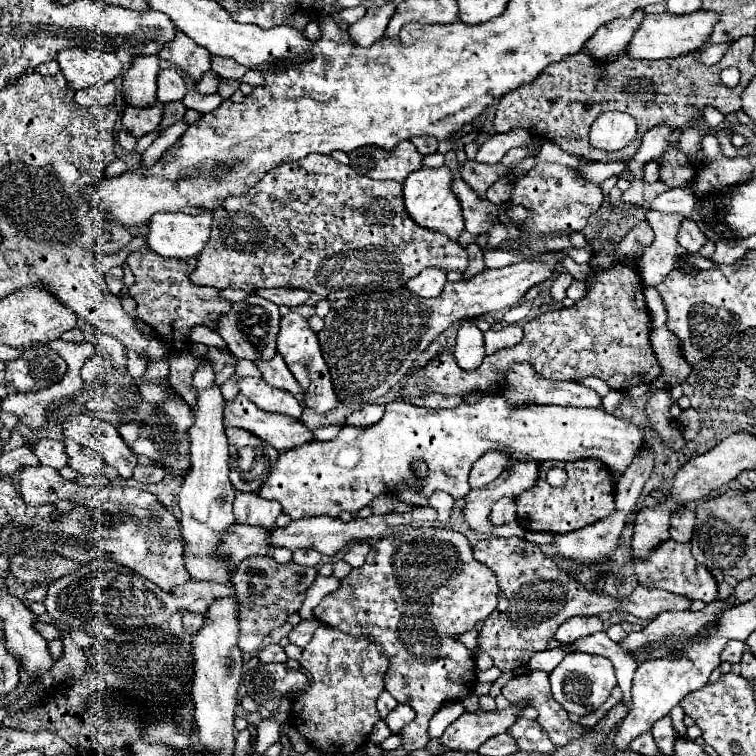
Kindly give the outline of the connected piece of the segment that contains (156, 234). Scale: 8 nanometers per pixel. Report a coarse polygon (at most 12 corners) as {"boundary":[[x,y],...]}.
{"boundary":[[155,213],[147,247],[167,259],[203,251],[211,215]]}

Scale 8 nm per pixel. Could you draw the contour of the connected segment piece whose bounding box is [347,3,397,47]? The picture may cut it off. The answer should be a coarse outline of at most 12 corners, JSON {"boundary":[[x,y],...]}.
{"boundary":[[395,3],[367,9],[347,33],[359,47],[369,47],[387,29]]}

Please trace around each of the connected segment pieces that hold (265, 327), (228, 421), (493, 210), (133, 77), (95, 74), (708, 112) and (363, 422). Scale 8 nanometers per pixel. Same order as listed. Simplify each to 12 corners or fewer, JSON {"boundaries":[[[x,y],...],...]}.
{"boundaries":[[[233,303],[219,335],[237,359],[273,359],[279,309]],[[241,393],[223,401],[223,425],[247,429],[277,451],[313,441],[301,421],[267,413]],[[463,179],[451,189],[463,209],[465,229],[475,237],[499,221],[499,207],[481,199]],[[139,57],[123,77],[127,105],[151,107],[159,57]],[[61,49],[57,63],[71,91],[115,81],[115,53]],[[713,107],[703,111],[713,129],[725,121],[725,115]],[[365,405],[347,417],[347,425],[369,427],[383,417],[381,405]]]}

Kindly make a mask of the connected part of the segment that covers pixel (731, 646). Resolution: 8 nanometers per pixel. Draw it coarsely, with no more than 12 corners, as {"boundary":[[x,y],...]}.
{"boundary":[[729,641],[721,661],[739,663],[745,643]]}

